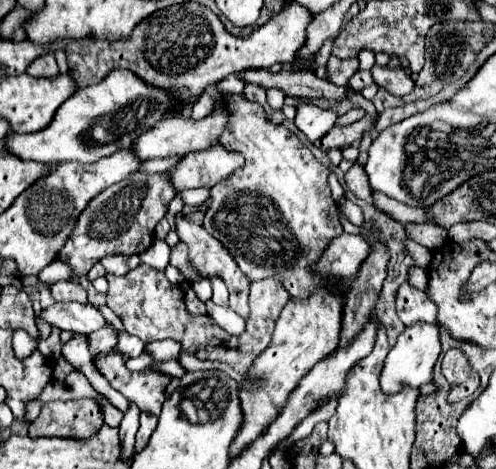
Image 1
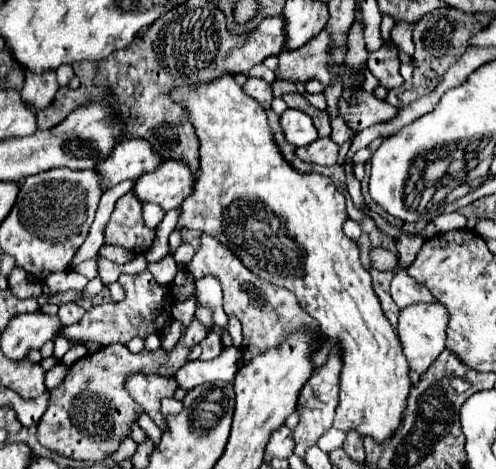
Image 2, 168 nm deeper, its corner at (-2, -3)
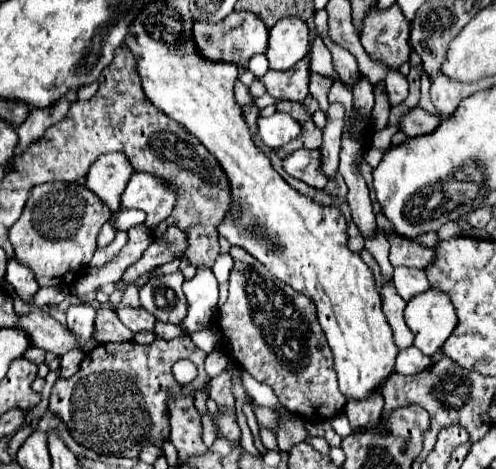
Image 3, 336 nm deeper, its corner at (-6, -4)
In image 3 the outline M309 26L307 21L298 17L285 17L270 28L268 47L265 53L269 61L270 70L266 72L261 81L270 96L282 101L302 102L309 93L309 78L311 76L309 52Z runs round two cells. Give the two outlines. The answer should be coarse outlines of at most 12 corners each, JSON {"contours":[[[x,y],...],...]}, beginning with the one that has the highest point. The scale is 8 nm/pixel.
{"contours":[[[285,17],[270,28],[273,70],[290,70],[309,52],[309,26]],[[311,55],[290,70],[270,69],[270,96],[302,102],[309,93]]]}

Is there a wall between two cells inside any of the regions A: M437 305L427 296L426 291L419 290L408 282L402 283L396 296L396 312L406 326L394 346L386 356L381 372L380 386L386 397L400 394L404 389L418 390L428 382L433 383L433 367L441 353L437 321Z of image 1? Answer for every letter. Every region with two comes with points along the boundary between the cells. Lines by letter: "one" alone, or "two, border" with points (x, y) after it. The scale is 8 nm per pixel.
A: two, border (436, 324), (419, 321), (406, 327)

